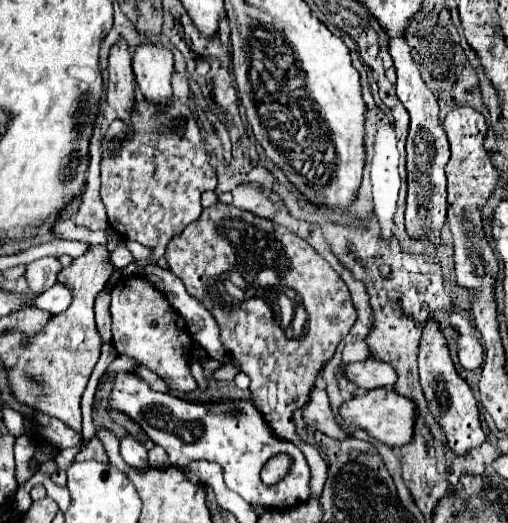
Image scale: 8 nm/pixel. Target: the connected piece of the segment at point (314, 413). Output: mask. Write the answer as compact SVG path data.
M311 388L311 398L307 400L307 404L303 406L303 420L307 426L313 426L315 430L331 436L331 438L347 438L349 434L343 432L329 408L329 400L327 400L327 392L323 388Z

